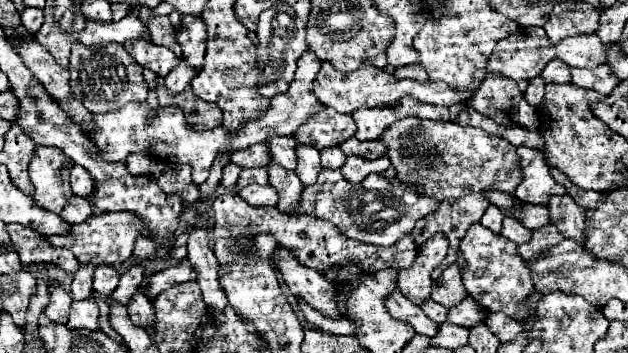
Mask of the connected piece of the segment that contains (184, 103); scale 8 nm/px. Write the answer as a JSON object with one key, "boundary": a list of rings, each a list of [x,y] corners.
{"boundary":[[[157,78],[155,82],[155,94],[159,98],[159,104],[179,106],[185,112],[187,122],[195,130],[213,130],[221,126],[221,108],[217,108],[217,104],[197,98],[191,88],[185,88],[181,94],[169,94],[169,90],[165,90],[165,78]]]}

